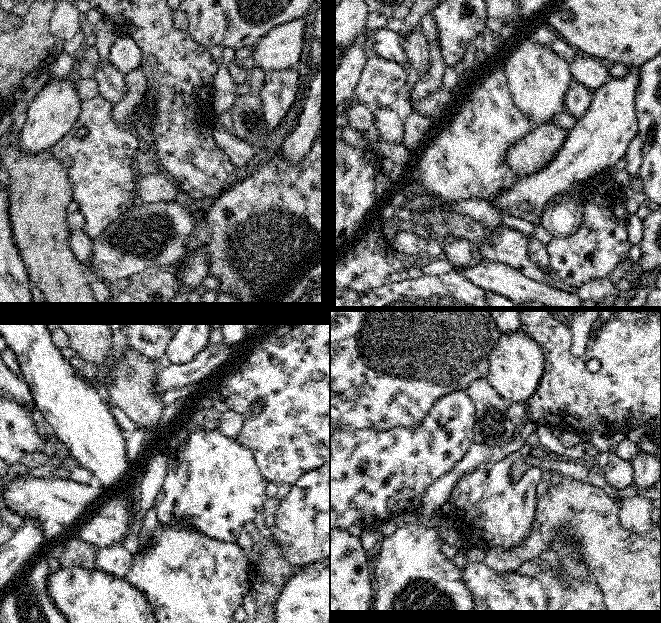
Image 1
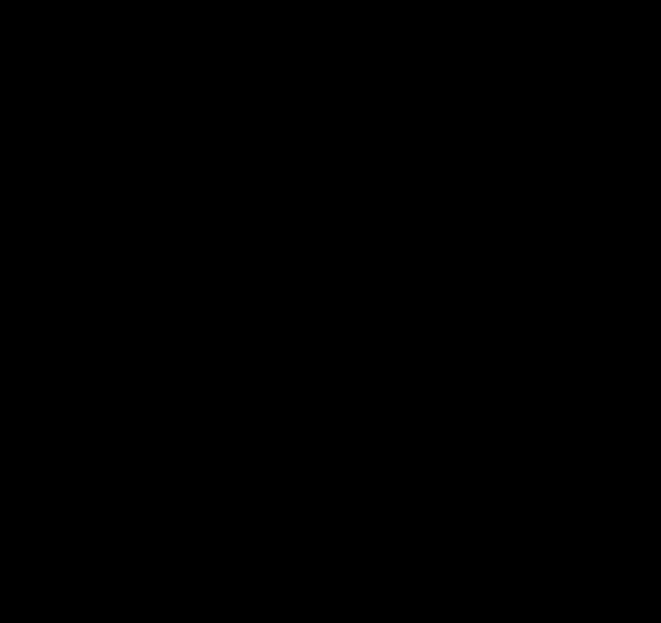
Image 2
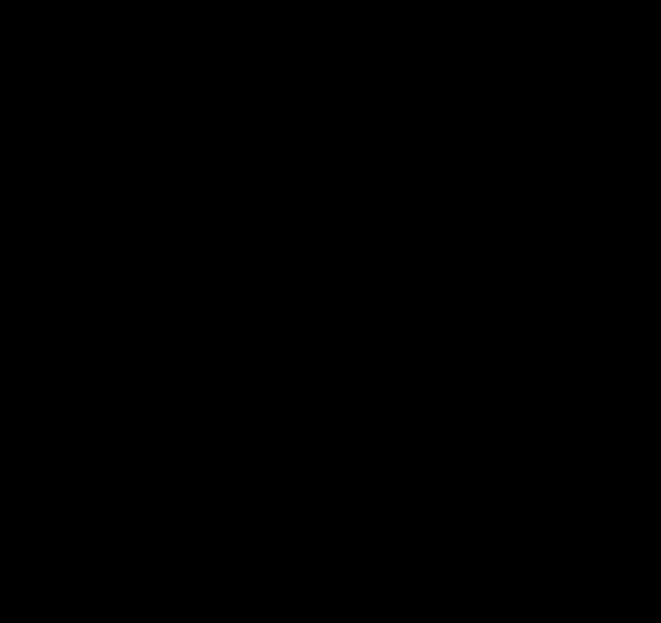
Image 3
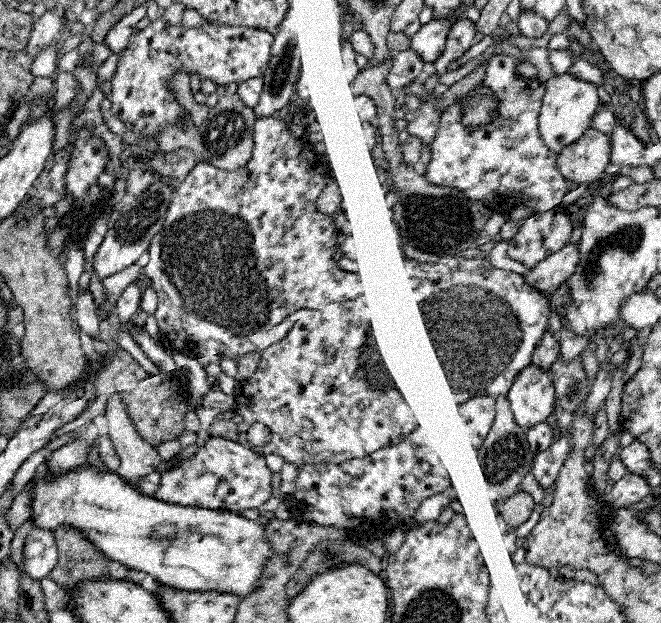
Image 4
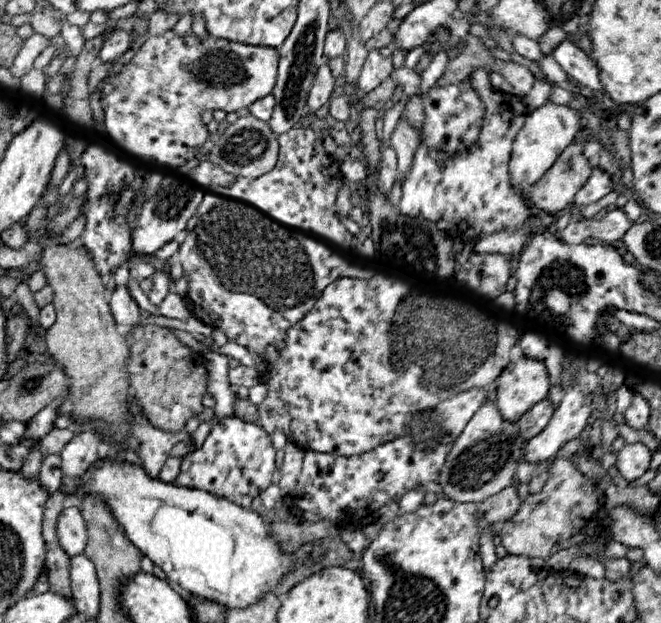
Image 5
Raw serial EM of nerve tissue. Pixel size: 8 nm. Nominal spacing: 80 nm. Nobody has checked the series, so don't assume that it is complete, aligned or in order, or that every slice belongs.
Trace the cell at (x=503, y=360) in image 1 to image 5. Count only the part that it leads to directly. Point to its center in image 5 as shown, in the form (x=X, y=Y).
(x=522, y=387)

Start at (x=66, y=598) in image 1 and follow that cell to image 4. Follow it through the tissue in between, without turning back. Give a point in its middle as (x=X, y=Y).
(x=115, y=611)

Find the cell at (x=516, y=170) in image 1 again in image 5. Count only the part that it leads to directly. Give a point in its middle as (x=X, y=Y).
(x=555, y=192)

